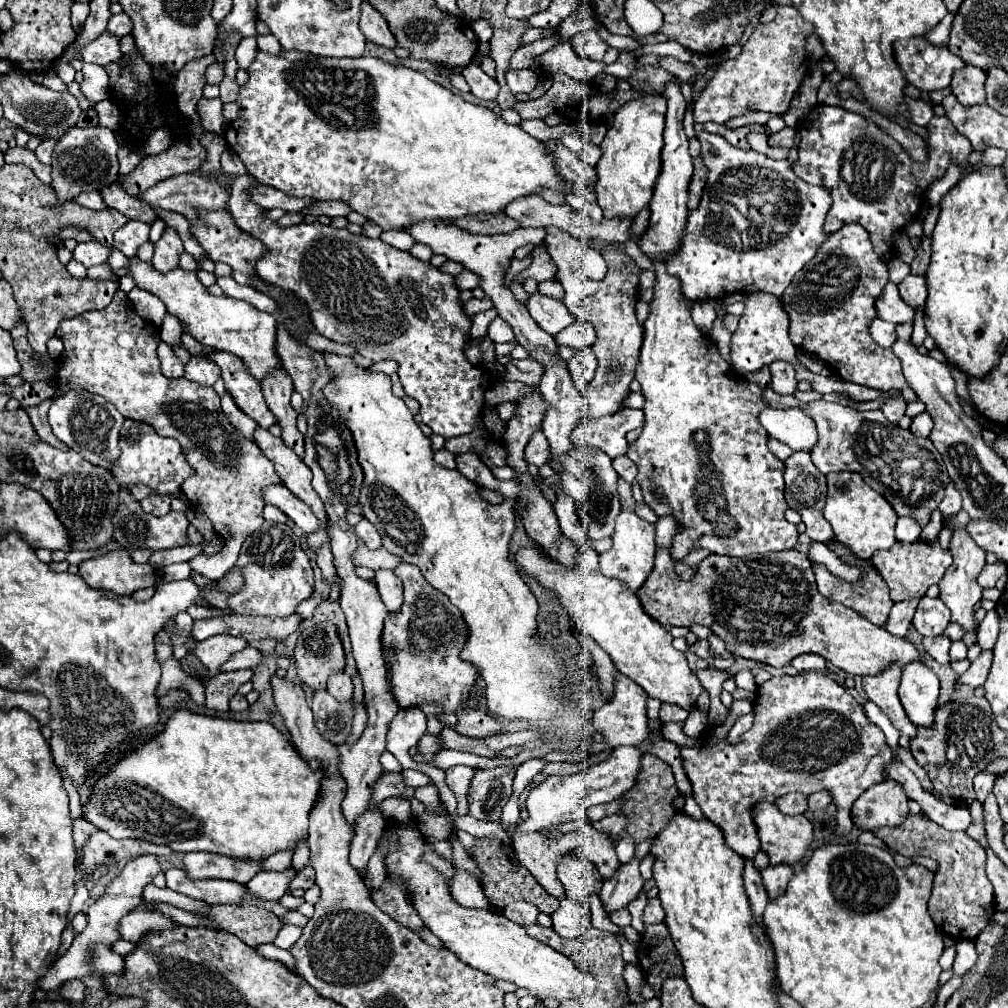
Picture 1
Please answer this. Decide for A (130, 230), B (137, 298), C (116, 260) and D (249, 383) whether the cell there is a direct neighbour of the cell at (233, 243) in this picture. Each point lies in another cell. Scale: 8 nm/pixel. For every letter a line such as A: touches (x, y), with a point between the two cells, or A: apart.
A: apart
B: apart
C: apart
D: apart

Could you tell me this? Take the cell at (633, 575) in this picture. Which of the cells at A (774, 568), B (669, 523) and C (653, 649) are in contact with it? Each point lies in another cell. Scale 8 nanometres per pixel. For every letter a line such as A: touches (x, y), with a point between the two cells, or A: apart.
A: touches (650, 571)
B: touches (655, 535)
C: touches (619, 580)

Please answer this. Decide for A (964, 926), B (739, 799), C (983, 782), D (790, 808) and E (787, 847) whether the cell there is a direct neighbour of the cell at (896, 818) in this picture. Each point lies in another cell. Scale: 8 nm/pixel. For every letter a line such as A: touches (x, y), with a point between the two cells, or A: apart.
A: touches (893, 826)
B: touches (859, 796)
C: apart
D: apart
E: apart

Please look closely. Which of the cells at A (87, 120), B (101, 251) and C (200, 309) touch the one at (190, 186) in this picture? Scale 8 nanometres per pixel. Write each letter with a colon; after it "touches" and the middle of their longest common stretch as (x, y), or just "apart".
A: apart
B: apart
C: apart

